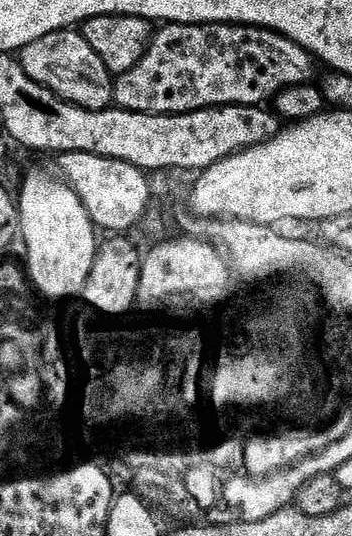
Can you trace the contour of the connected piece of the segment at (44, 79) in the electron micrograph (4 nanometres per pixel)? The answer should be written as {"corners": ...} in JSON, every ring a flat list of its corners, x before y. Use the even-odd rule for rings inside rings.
{"corners":[[60,29,57,33,43,35,43,39,35,39,35,43,20,50,19,60,32,81,49,89,69,105,98,113,114,104,114,74,109,73,103,59,91,51,91,43,87,43,84,32]]}

